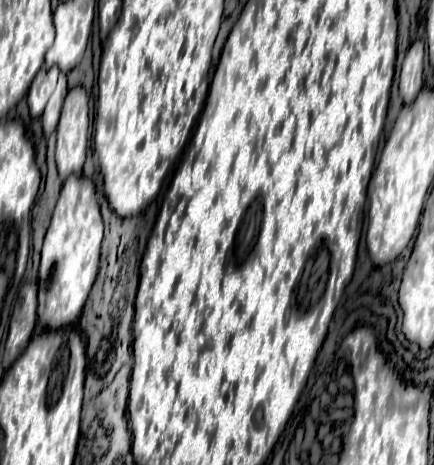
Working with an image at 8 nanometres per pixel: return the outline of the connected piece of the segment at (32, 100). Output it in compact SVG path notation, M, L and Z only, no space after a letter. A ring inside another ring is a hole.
M40 68L40 74L36 74L36 78L32 80L32 86L28 90L28 106L30 106L30 114L34 118L42 116L42 110L56 86L56 78L58 78L60 70L44 70Z

